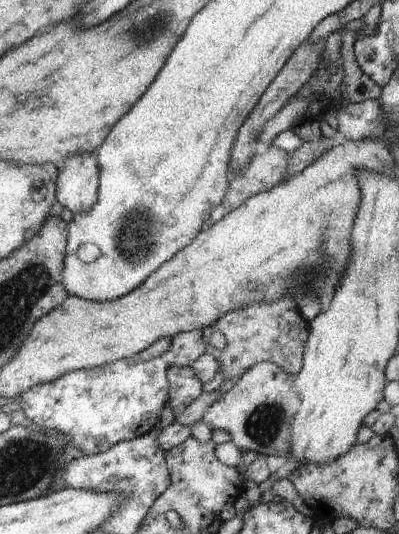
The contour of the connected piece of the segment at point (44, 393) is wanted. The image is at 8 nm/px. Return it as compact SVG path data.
M183 332L172 338L170 350L162 356L147 361L129 358L69 372L53 383L28 389L18 402L30 423L48 431L60 432L69 443L80 447L84 456L97 455L155 428L161 411L168 403L168 369L175 365L191 367L205 352L206 343L200 335Z

